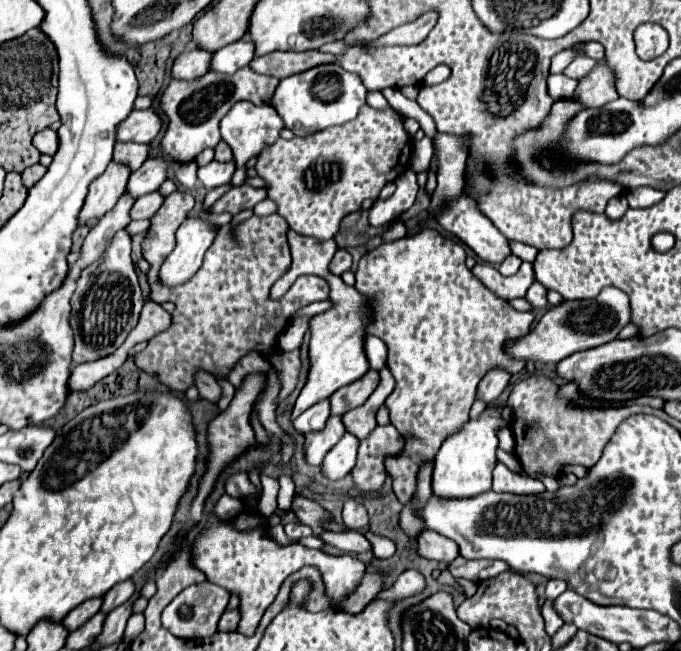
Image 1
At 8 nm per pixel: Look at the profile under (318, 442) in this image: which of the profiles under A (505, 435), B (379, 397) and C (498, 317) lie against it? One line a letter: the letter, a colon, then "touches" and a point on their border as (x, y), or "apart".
A: apart
B: touches (342, 423)
C: apart

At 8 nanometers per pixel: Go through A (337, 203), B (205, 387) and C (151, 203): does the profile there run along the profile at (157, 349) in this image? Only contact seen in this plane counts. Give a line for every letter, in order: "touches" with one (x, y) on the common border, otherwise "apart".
A: touches (284, 219)
B: touches (203, 370)
C: touches (158, 208)

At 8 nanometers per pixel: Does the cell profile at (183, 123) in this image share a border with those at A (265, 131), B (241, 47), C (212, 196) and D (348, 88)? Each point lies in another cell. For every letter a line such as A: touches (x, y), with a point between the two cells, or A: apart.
A: touches (233, 105)
B: touches (228, 74)
C: apart
D: touches (274, 91)

